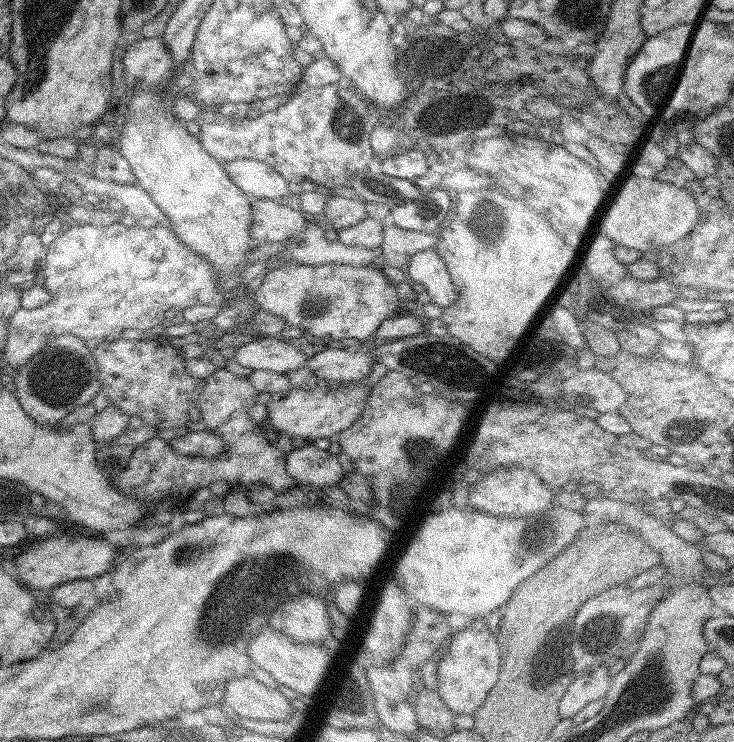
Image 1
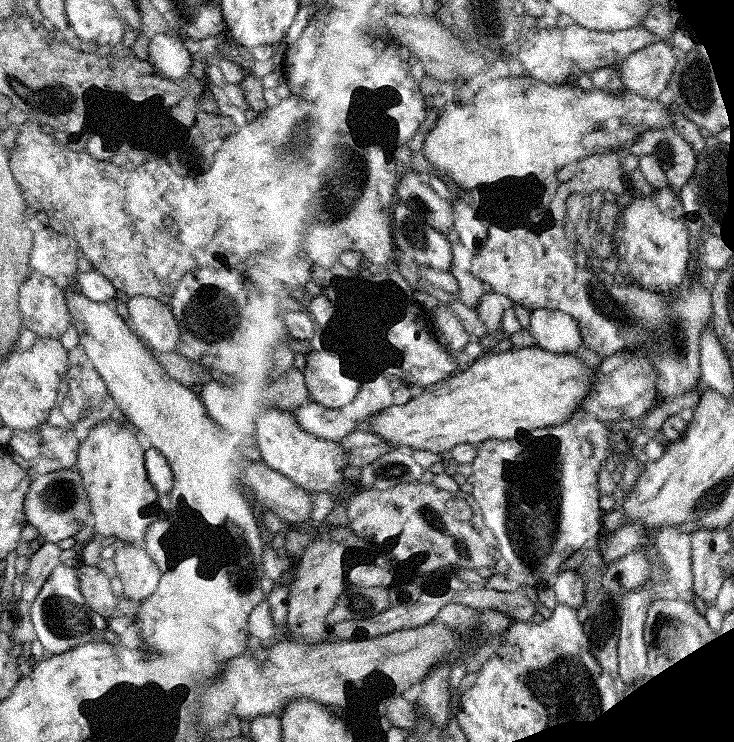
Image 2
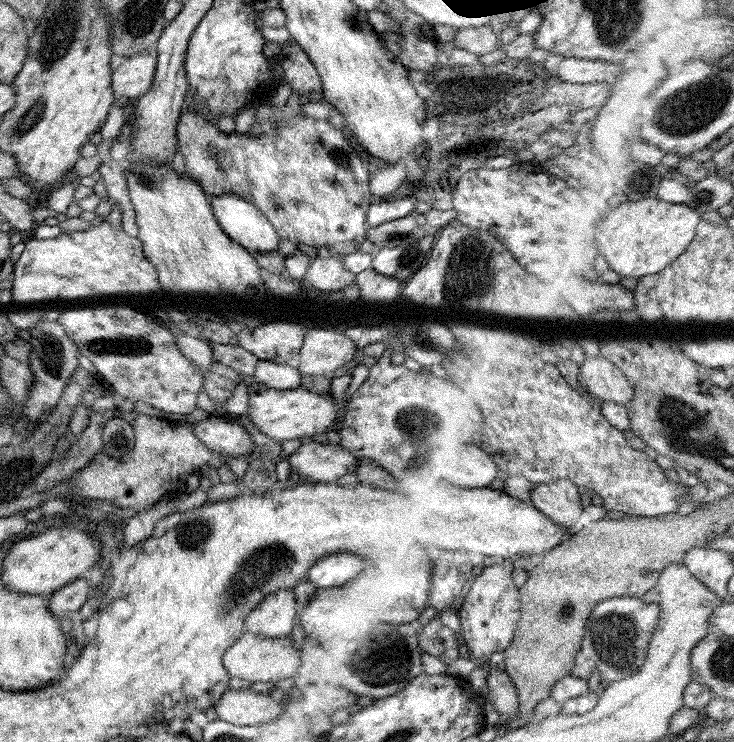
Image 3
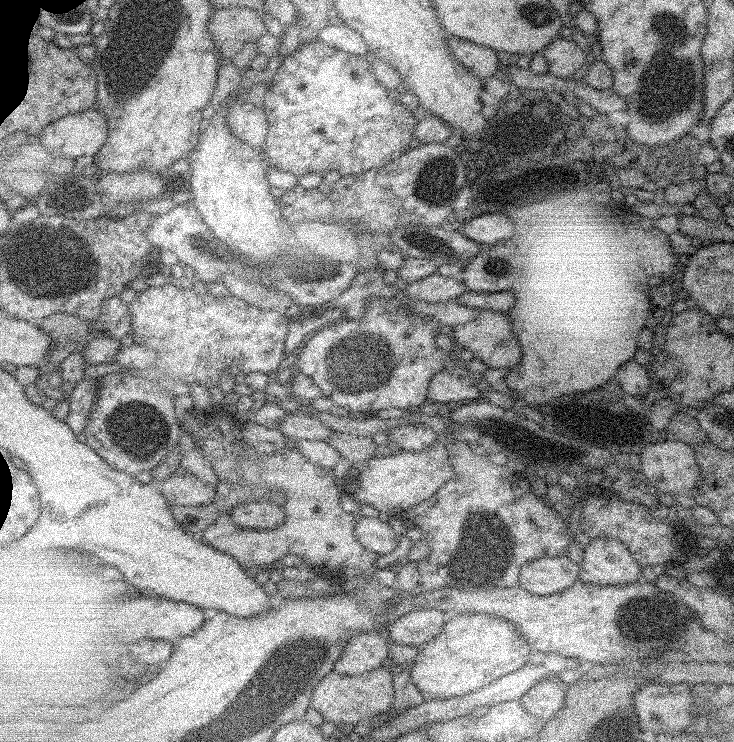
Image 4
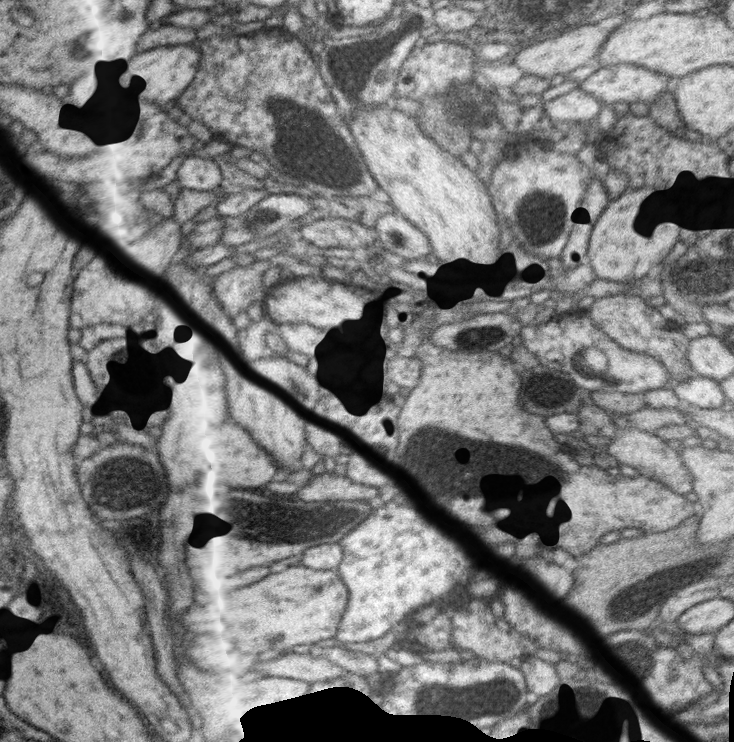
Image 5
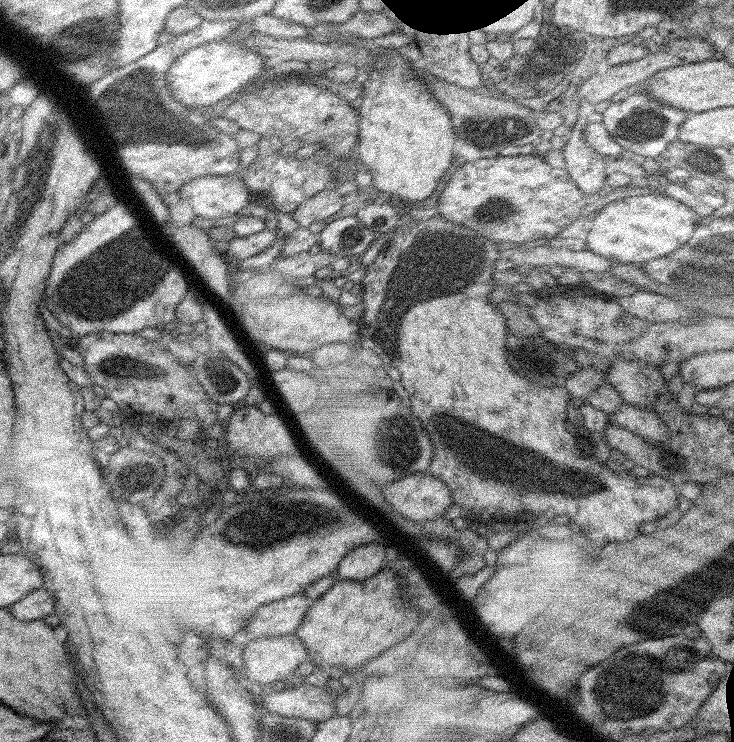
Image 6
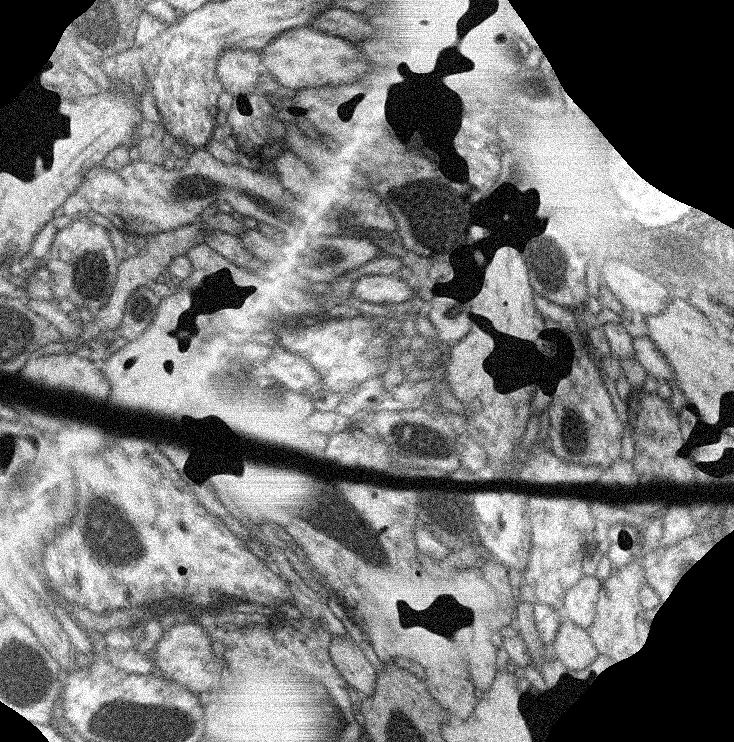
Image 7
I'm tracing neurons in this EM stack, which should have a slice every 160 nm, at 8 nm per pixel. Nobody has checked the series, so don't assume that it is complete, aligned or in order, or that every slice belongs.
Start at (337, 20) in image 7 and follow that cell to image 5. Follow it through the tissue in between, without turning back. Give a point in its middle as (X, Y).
(168, 36)

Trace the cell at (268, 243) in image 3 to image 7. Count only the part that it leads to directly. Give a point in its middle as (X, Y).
(295, 177)

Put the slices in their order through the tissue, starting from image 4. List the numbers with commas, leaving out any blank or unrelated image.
4, 1, 3, 2, 6, 5, 7

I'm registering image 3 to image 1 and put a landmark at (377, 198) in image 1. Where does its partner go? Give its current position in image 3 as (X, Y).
(374, 243)

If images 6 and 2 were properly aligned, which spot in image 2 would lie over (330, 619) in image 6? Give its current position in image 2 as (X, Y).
(140, 527)

